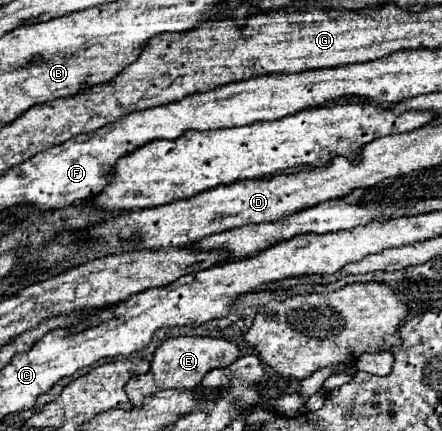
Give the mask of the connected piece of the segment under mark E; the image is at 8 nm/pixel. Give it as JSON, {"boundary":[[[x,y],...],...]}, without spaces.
{"boundary":[[[173,337],[163,341],[151,359],[151,369],[143,375],[131,377],[125,385],[127,397],[131,399],[133,407],[139,409],[143,399],[155,395],[165,389],[193,389],[203,381],[203,377],[215,367],[229,367],[239,357],[239,349],[235,343],[227,339],[213,339],[213,337]]]}

